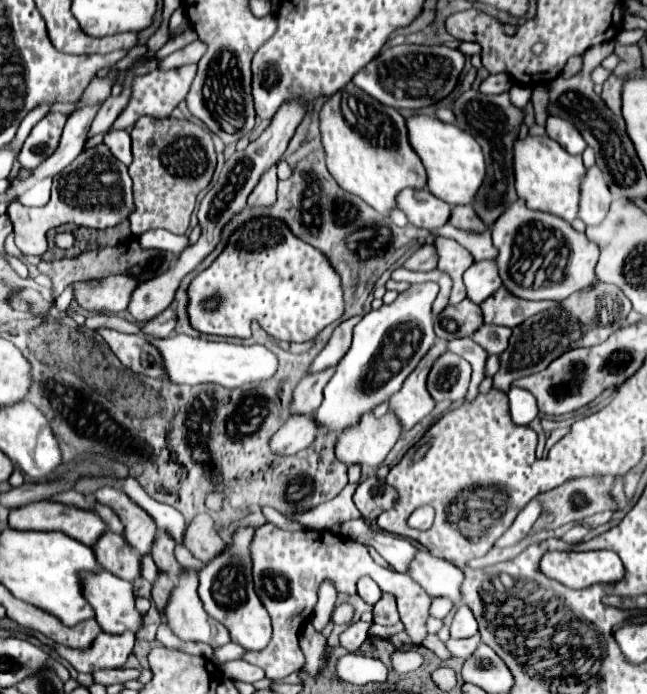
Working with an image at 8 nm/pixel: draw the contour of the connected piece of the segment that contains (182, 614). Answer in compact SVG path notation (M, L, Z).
M184 568L180 578L178 578L178 584L170 592L170 600L162 612L162 622L184 642L206 642L212 648L224 646L226 642L230 642L230 634L218 620L212 620L212 616L208 616L208 612L202 608L202 600L198 596L196 588L198 588L196 570Z

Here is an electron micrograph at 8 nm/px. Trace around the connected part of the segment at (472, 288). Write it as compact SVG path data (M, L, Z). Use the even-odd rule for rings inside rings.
M496 260L474 262L464 272L464 284L468 290L468 298L472 298L472 302L476 302L476 304L484 302L490 294L494 294L502 286Z

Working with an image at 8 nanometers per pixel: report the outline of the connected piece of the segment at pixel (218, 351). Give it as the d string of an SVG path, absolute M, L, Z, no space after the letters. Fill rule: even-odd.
M172 334L168 338L152 338L146 340L156 346L160 356L164 358L166 380L172 384L204 384L204 382L220 382L222 386L236 388L248 382L266 380L276 372L278 360L264 346L240 346L230 342L208 342L202 338L190 338L186 334Z

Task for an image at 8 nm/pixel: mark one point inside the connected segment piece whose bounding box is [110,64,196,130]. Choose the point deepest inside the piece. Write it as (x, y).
(157, 94)

